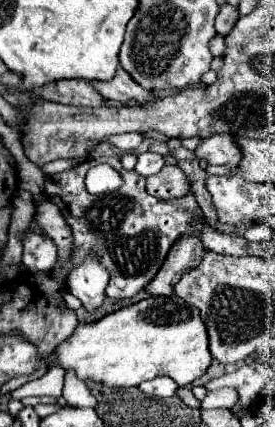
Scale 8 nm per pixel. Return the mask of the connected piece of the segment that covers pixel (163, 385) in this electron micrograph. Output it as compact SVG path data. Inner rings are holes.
M159 376L159 378L143 382L139 388L145 394L149 394L149 396L161 396L161 398L165 398L165 396L173 396L175 394L177 384L175 384L175 380L171 380L167 376Z

